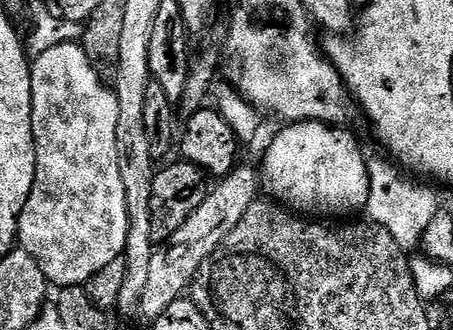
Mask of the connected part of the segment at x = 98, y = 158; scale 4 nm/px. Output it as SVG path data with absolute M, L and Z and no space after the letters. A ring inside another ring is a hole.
M75 41L58 44L35 55L32 67L32 135L36 171L30 196L20 213L18 246L38 264L45 279L56 286L83 287L126 248L127 206L125 187L118 172L115 140L118 100L113 87L92 66Z

